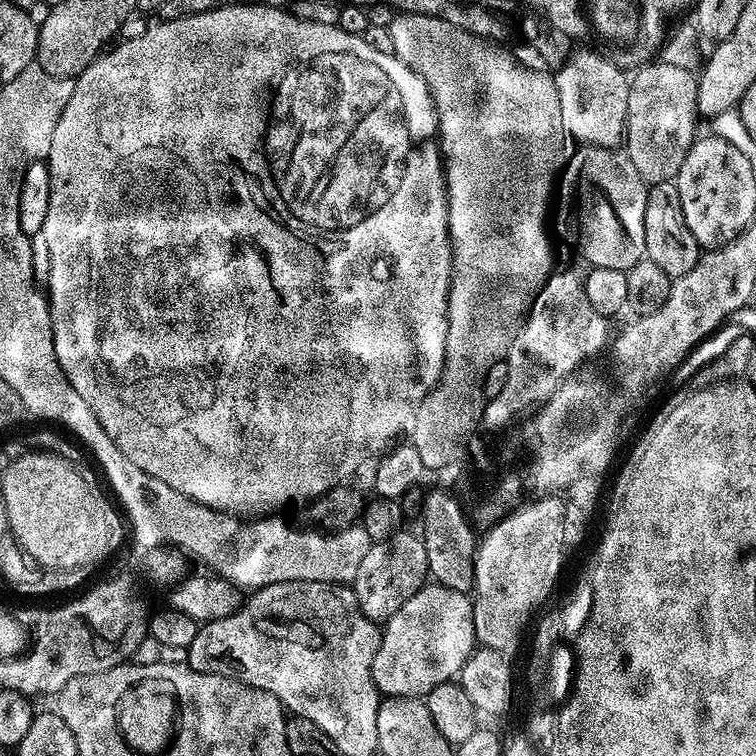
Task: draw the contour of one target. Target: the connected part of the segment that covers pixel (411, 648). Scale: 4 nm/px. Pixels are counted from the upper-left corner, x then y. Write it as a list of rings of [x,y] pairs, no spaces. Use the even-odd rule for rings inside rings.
[[[435,582],[425,583],[412,598],[385,621],[378,652],[372,663],[372,681],[385,697],[424,698],[438,685],[455,679],[476,646],[476,631],[472,622],[472,601],[467,593],[444,587]]]

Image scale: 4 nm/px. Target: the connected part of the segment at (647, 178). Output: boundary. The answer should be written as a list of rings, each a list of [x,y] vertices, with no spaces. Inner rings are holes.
[[[661,62],[645,63],[631,73],[622,144],[628,153],[630,162],[634,162],[634,170],[638,170],[638,175],[649,186],[661,184],[667,180],[675,181],[678,170],[682,166],[682,158],[686,158],[688,147],[693,140],[697,139],[696,81],[697,77],[692,72]]]

